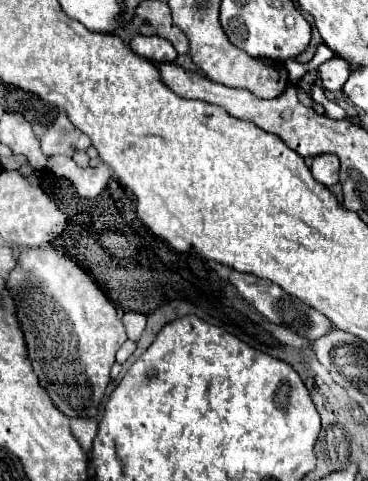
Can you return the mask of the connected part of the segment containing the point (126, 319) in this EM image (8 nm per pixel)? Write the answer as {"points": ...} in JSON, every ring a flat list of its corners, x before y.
{"points":[[125,313,123,315,123,325,125,325,125,331,127,331,127,337,131,341,139,341,143,329,145,329,145,321,147,317,143,313]]}

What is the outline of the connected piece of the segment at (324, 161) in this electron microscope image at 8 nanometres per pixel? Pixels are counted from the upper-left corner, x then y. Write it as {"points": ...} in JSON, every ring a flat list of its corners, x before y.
{"points":[[325,153,325,155,317,155,313,159,313,165,311,165,311,173,313,177,323,183,325,187,331,187,339,181,339,159,337,155,331,155,331,153]]}

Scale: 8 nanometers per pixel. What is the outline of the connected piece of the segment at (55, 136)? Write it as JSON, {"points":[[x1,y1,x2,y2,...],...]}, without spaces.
{"points":[[59,113,53,125,41,137,41,149,47,157,53,155,73,155,75,151,85,151,91,145,91,139,79,131,71,121]]}

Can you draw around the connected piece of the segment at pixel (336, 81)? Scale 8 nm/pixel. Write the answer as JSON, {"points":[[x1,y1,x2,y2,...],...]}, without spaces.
{"points":[[333,57,319,67,319,77,321,77,323,89,339,91,339,89,343,89,345,81,349,77,349,67,347,67,347,63,343,63,343,59]]}

